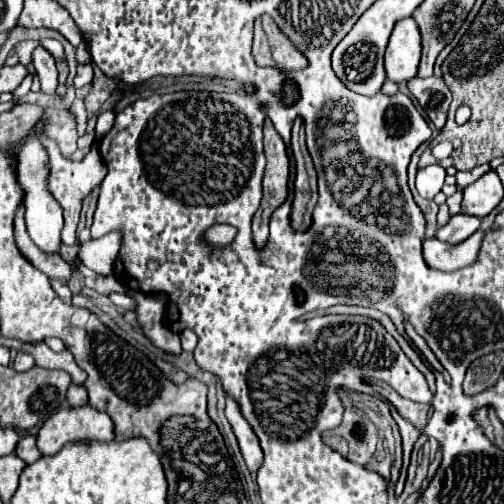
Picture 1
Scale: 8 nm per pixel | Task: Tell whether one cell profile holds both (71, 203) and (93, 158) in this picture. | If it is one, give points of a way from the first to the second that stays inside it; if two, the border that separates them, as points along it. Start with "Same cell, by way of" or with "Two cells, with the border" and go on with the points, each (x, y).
Same cell, by way of (69, 201)

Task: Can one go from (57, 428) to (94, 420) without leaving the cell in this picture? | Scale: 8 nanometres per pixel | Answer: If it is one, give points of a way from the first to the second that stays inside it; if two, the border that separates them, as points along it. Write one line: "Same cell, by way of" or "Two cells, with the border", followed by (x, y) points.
Same cell, by way of (71, 428)

